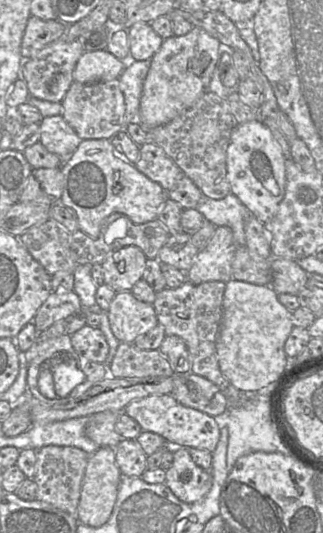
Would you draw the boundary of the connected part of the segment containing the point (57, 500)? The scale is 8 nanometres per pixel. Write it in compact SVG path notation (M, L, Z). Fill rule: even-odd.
M48 445L37 450L37 461L33 480L37 485L36 499L71 514L77 515L82 482L89 455L72 446Z

